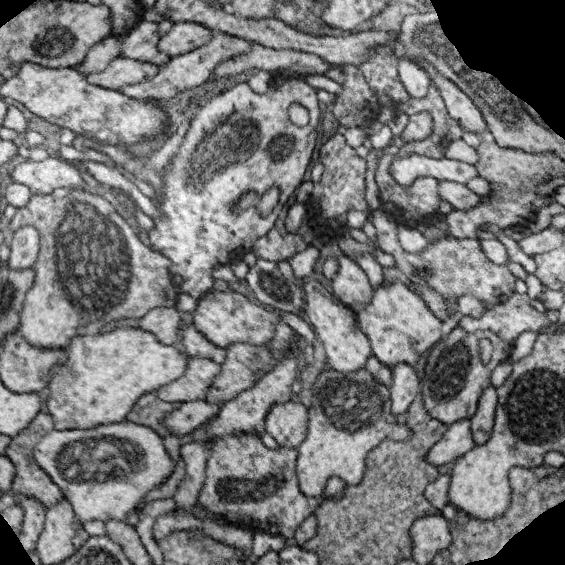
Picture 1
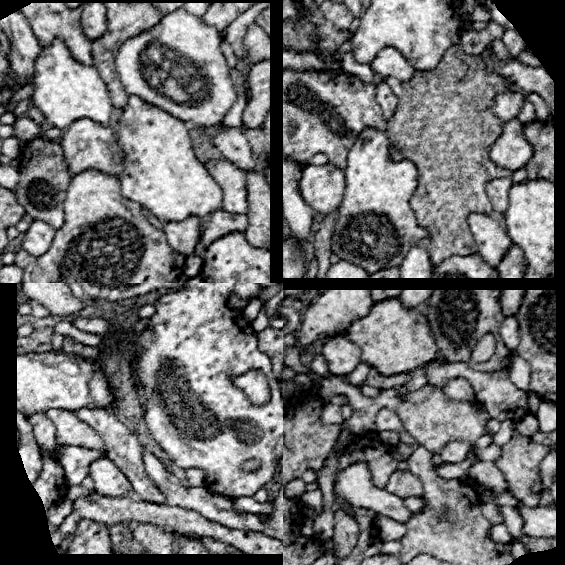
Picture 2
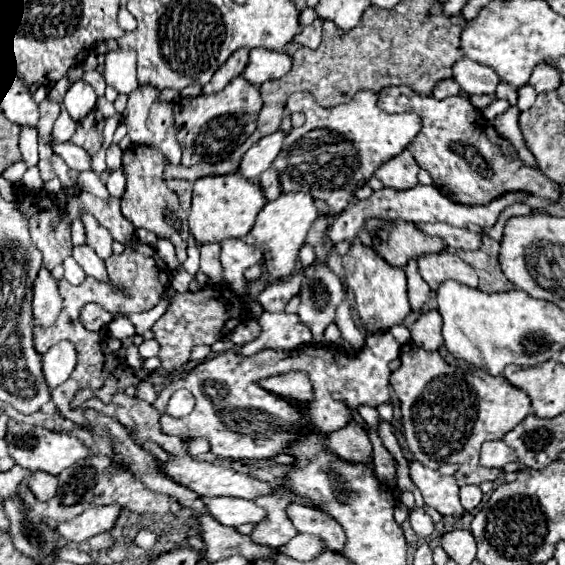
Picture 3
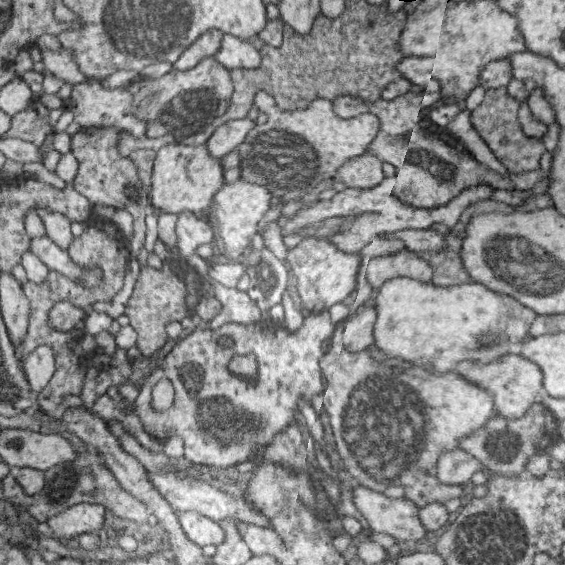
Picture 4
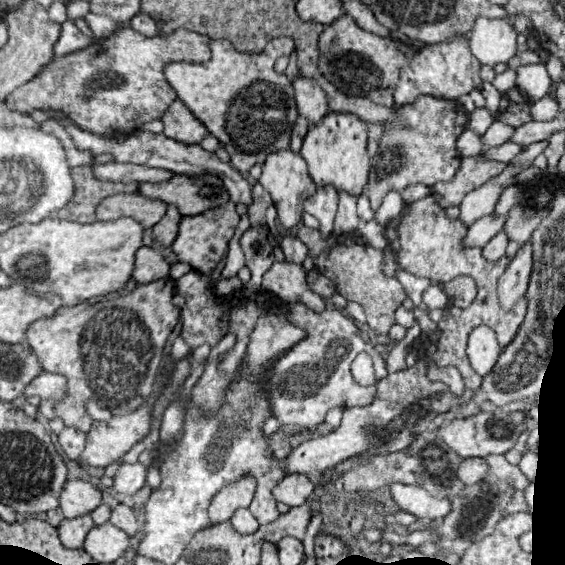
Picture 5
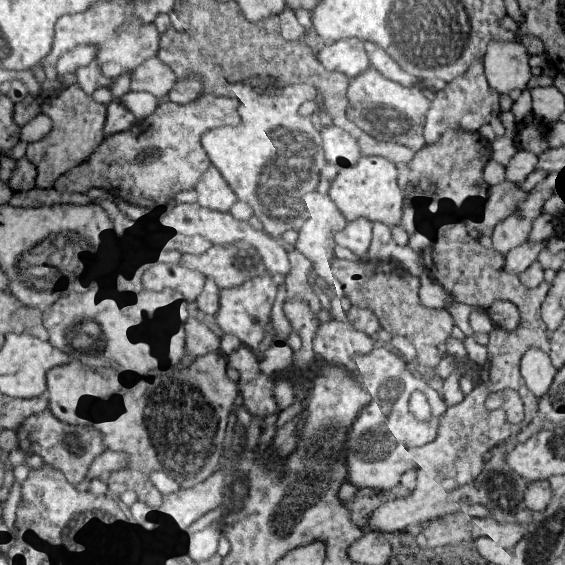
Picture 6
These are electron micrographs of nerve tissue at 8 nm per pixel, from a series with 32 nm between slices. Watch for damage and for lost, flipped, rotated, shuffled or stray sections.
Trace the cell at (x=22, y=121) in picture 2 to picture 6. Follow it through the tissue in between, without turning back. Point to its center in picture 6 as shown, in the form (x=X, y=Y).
(x=8, y=441)

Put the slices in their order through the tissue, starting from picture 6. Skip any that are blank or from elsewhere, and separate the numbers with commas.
6, 5, 3, 4, 1, 2

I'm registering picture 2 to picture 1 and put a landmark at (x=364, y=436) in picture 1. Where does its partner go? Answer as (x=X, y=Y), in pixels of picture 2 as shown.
(x=397, y=215)

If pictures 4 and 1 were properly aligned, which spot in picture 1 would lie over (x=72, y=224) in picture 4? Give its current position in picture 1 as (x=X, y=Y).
(x=451, y=206)

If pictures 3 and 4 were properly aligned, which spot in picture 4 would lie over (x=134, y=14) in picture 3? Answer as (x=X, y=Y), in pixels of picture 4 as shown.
(x=72, y=8)

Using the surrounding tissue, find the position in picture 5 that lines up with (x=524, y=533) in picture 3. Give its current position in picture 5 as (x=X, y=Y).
(x=9, y=470)

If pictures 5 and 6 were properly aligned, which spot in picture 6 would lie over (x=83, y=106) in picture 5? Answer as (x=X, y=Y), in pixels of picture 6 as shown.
(x=128, y=182)

